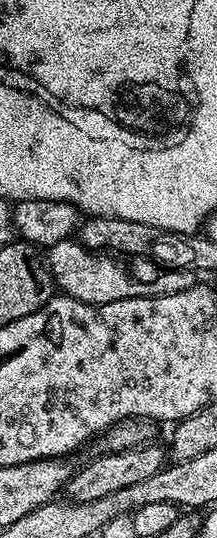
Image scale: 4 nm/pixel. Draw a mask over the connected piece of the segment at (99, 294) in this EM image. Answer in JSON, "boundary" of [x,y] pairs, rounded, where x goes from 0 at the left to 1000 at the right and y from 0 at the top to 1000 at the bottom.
{"boundary":[[[359,444],[286,446],[230,455],[207,468],[207,489],[235,502],[249,533],[286,548],[332,550],[396,565],[498,565],[576,554],[636,550],[756,550],[802,543],[857,543],[866,535],[903,533],[908,513],[894,504],[770,498],[737,513],[700,520],[636,520],[576,493],[525,474],[475,465],[424,465],[364,452]]]}

